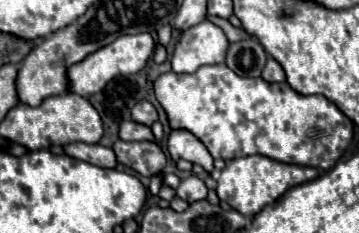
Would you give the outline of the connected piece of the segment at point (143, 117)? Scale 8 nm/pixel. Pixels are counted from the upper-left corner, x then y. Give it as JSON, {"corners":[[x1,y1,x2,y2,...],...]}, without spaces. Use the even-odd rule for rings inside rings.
{"corners":[[140,101,132,107,132,119,136,123,142,123,142,125,152,125,156,119,158,119,158,113,154,109,154,105,150,101]]}

